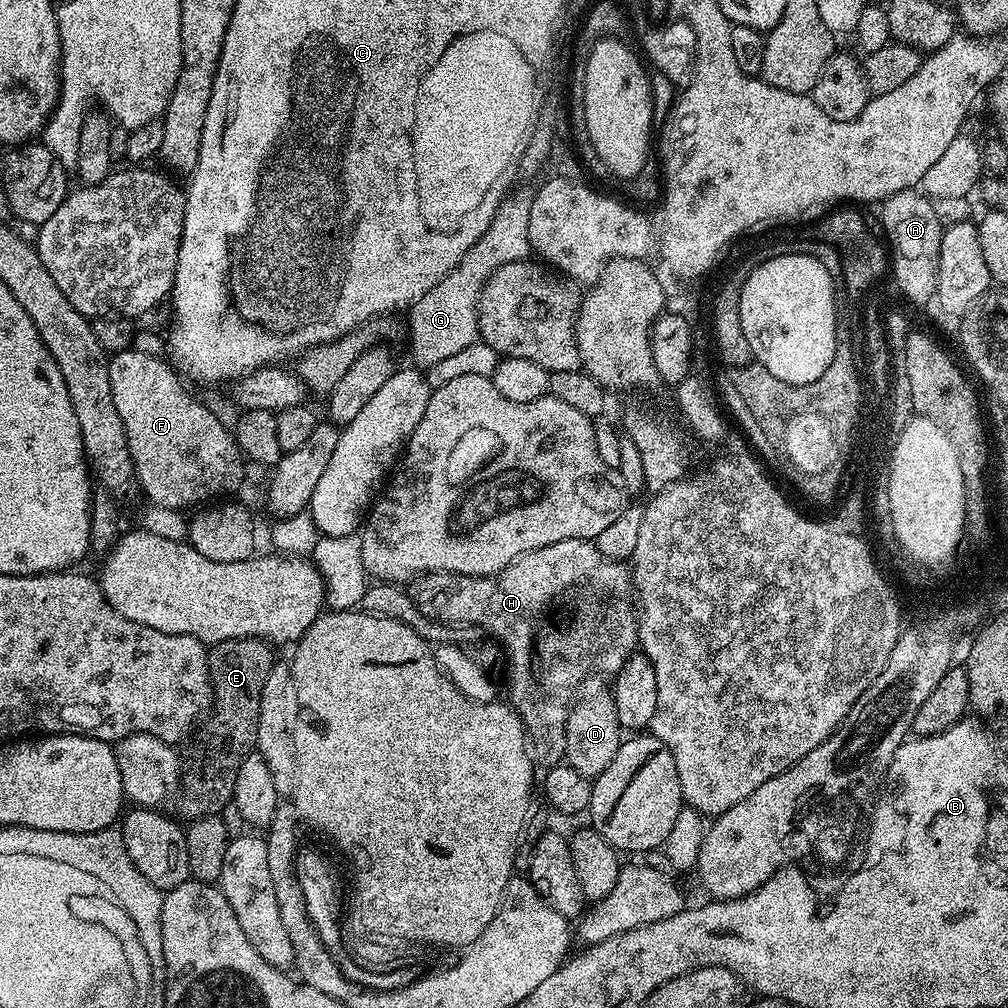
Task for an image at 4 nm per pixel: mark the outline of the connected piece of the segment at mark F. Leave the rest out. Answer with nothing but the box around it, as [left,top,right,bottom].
[108,350,246,510]

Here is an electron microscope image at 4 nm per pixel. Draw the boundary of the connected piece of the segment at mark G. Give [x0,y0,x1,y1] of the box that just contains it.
[408,192,532,370]

